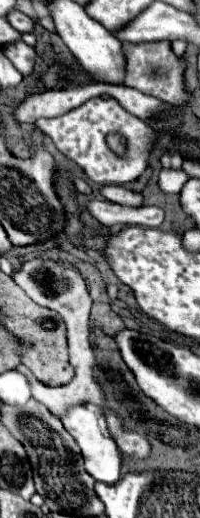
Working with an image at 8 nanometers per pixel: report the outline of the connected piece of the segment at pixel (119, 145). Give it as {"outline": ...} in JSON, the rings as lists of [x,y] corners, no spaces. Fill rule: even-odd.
{"outline":[[[107,135],[107,145],[115,155],[125,153],[125,139],[121,135]]]}

